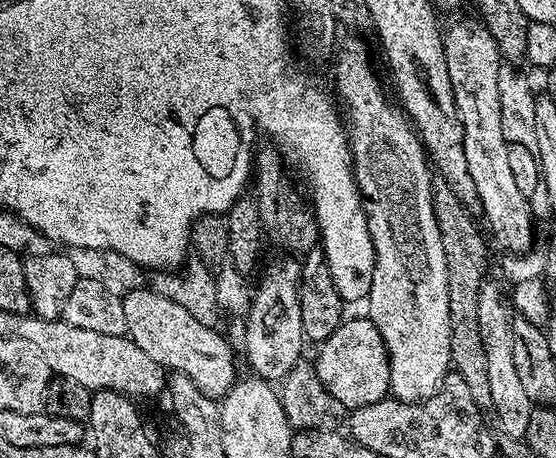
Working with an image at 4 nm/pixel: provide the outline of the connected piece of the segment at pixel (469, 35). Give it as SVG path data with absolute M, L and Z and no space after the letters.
M458 20L445 25L442 34L448 82L464 126L464 158L468 158L468 174L472 174L472 182L476 182L478 204L486 211L486 220L490 223L489 235L498 239L502 250L524 253L535 247L536 217L530 209L529 196L516 186L508 163L510 144L504 138L500 124L500 91L497 89L497 75L504 61L485 24L474 20Z

